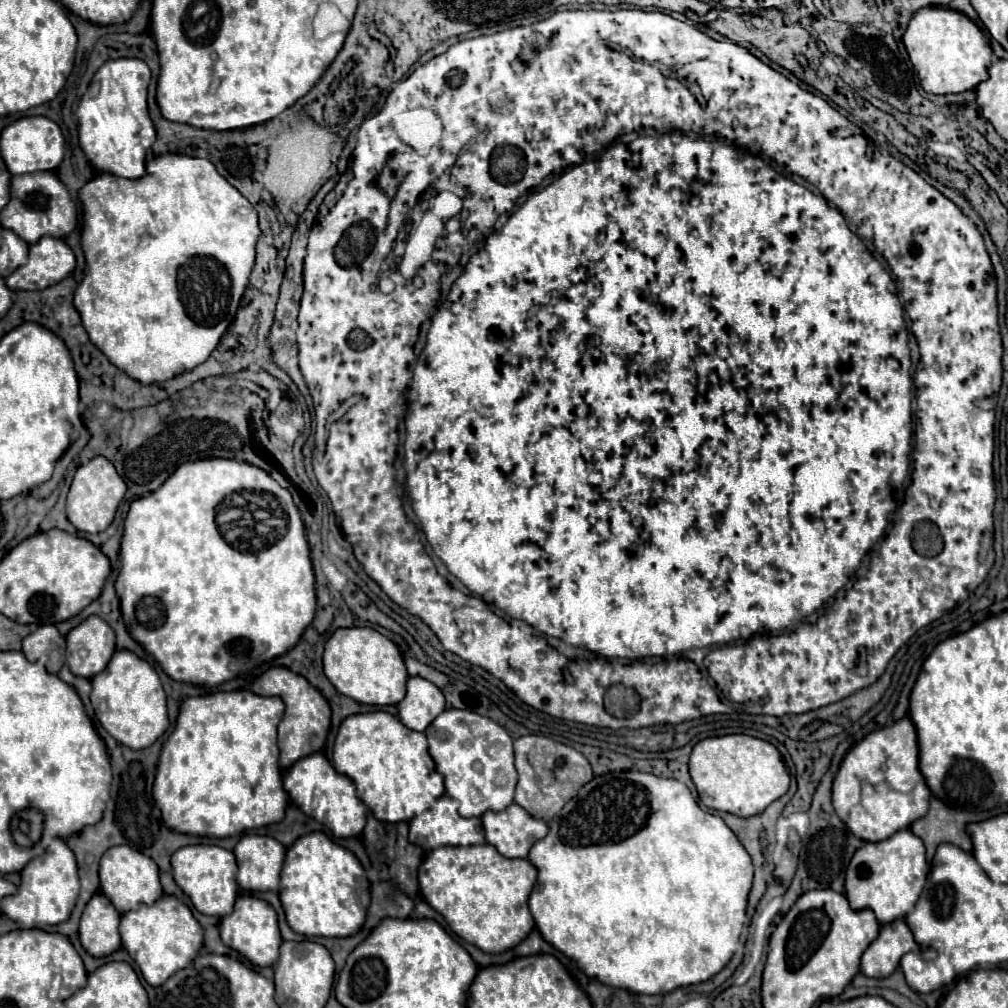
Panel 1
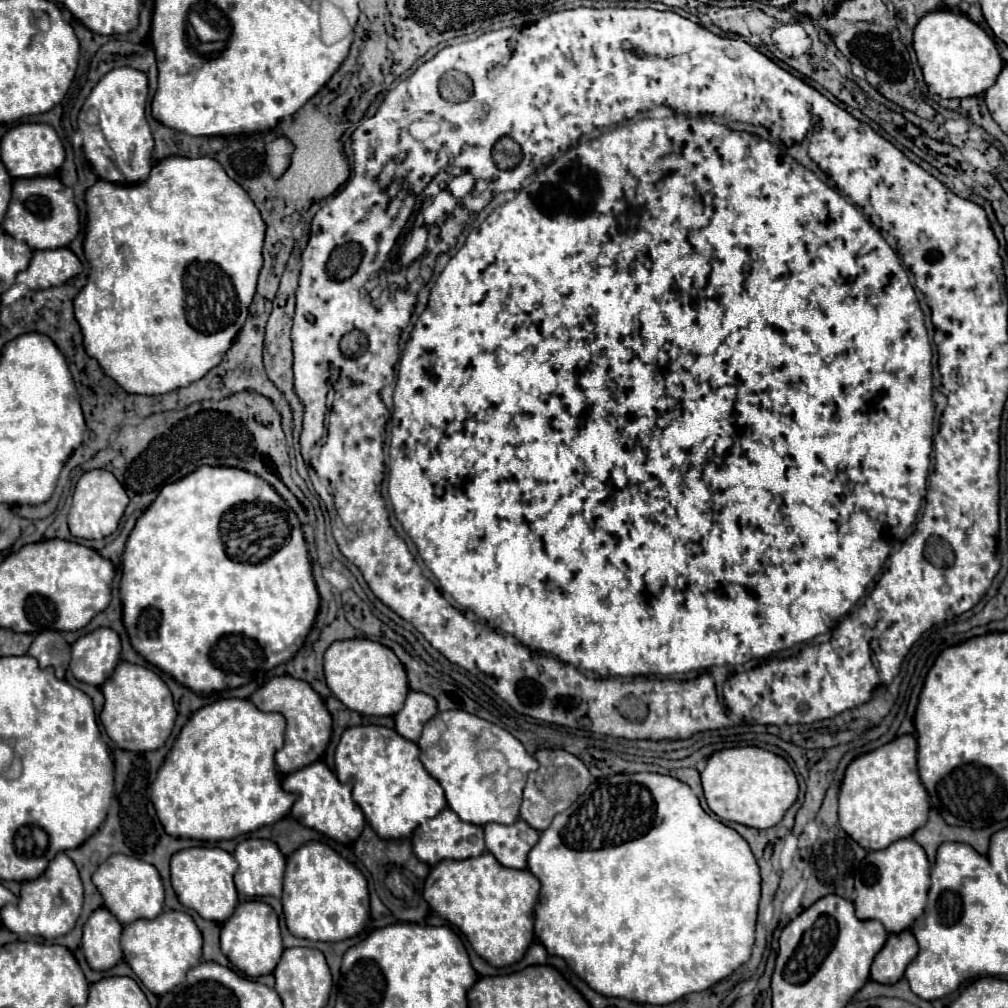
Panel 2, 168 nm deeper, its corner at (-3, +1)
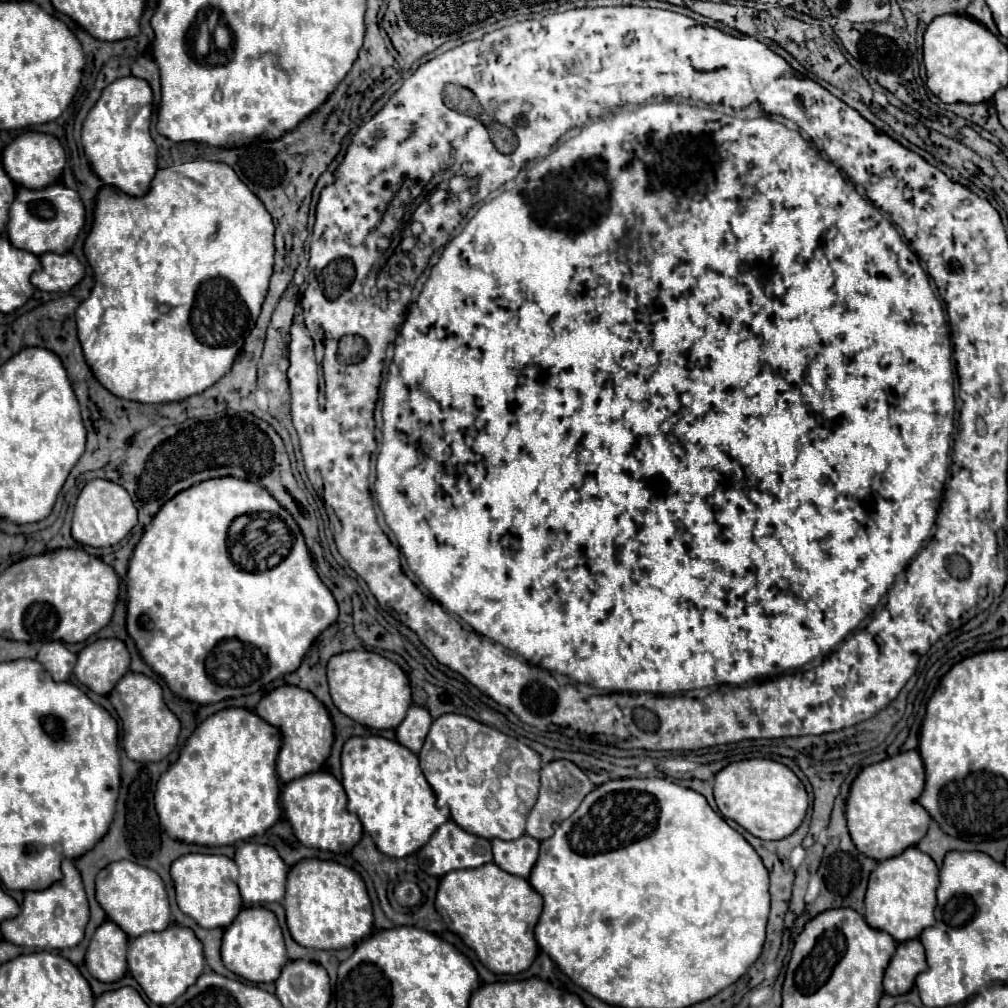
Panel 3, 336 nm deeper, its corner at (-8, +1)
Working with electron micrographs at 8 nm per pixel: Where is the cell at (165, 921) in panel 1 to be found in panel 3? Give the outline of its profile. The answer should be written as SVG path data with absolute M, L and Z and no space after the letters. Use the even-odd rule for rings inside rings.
M171 924L163 932L147 932L131 940L127 950L127 966L131 976L139 982L139 986L153 1004L169 1006L201 976L205 968L203 944L189 928Z

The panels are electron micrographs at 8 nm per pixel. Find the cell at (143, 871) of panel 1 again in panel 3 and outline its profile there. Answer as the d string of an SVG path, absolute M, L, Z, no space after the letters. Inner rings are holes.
M131 860L113 862L97 874L95 898L105 910L107 918L119 924L119 928L123 928L129 938L137 938L145 932L161 932L171 924L163 880L157 872L151 872L151 868L143 868Z

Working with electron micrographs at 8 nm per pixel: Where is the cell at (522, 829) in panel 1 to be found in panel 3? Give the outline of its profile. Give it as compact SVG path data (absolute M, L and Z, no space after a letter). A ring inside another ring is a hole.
M521 836L517 840L505 842L505 840L493 840L493 862L513 874L513 876L521 876L521 878L529 878L531 868L535 866L537 858L539 858L539 842L531 836Z

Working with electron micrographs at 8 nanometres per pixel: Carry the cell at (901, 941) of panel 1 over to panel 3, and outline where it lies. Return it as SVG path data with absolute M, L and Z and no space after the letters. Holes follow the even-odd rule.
M907 940L899 944L885 972L885 980L883 980L885 994L891 996L907 994L913 988L917 974L923 970L927 970L923 944L919 940Z

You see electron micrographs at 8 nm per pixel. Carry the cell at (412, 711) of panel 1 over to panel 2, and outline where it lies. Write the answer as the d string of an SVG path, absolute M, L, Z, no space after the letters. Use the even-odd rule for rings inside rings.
M408 692L404 708L396 714L396 732L416 742L430 716L438 712L438 702L424 692Z

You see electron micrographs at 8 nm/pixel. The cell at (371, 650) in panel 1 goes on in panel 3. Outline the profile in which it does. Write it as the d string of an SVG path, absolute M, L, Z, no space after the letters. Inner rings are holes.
M353 650L333 656L327 666L327 680L331 700L339 712L367 728L397 728L411 706L411 688L405 672L395 662L369 650Z

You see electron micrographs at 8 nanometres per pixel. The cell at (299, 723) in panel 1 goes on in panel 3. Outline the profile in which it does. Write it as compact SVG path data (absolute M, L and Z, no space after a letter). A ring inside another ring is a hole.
M297 686L275 688L257 704L255 714L263 718L267 724L275 726L283 738L283 744L277 756L277 774L281 782L291 782L295 778L321 770L321 766L325 764L331 752L333 722L327 710L323 708L323 704L319 704L319 700L311 696L311 692L301 690Z

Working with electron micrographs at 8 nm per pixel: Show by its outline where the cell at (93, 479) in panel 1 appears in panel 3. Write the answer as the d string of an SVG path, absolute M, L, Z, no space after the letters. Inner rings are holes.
M91 480L85 484L75 502L73 524L71 524L71 536L75 538L77 544L107 548L121 542L135 526L137 526L137 510L125 488L109 480Z

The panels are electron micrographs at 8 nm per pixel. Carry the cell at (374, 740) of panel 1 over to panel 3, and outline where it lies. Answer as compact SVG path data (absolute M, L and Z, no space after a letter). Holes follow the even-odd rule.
M381 736L349 738L341 754L341 774L349 800L347 810L359 816L363 830L373 838L377 850L389 858L415 854L449 820L447 808L435 808L435 794L427 780L423 780L423 772L419 772L417 754L399 742Z

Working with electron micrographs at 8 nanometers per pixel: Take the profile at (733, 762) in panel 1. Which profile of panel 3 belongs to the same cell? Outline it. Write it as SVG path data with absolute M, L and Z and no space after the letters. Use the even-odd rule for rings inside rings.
M741 760L729 764L715 776L715 802L721 814L735 820L761 840L781 840L791 836L805 818L809 798L801 780L783 764L773 760Z

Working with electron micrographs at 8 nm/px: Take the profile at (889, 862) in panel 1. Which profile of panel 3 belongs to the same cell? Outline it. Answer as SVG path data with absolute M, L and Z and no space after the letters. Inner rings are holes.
M911 846L903 854L887 858L877 864L871 872L871 880L865 894L865 920L871 928L883 930L893 936L895 942L919 938L919 934L935 924L933 912L937 906L937 886L939 886L939 868L931 856L919 852Z

